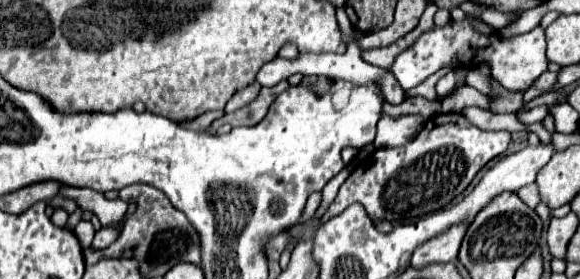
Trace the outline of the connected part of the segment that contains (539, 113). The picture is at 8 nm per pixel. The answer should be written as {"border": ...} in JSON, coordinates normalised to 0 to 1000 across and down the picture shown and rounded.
{"border":[[[929,376],[929,384],[916,391],[912,405],[895,405],[891,419],[895,419],[895,434],[898,434],[898,441],[909,441],[909,448],[916,448],[916,441],[936,434],[936,427],[943,419],[943,405],[947,405],[947,376]]]}

